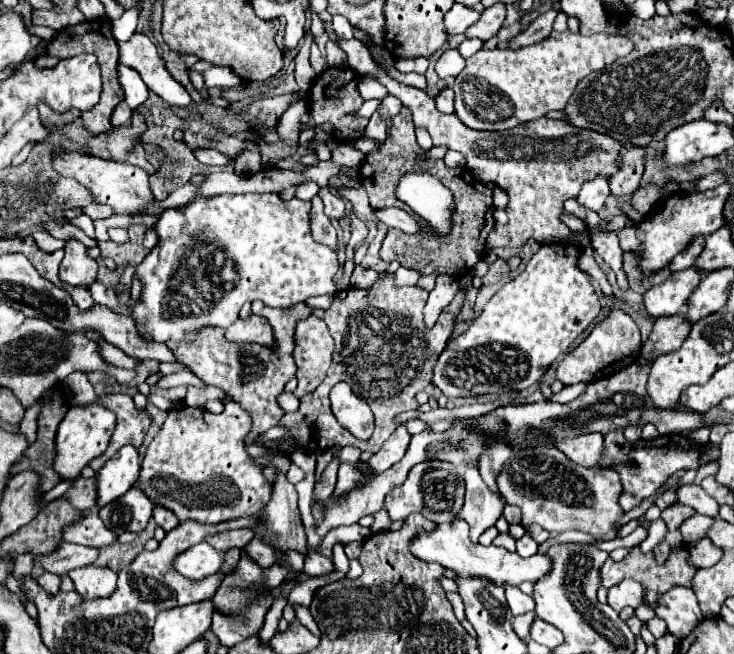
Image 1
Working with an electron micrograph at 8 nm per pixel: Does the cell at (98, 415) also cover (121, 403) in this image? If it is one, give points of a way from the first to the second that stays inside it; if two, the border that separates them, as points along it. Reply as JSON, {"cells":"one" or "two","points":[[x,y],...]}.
{"cells":"two","points":[[88,466],[91,460],[101,456],[108,448],[117,423],[116,414],[101,402],[101,398]]}

